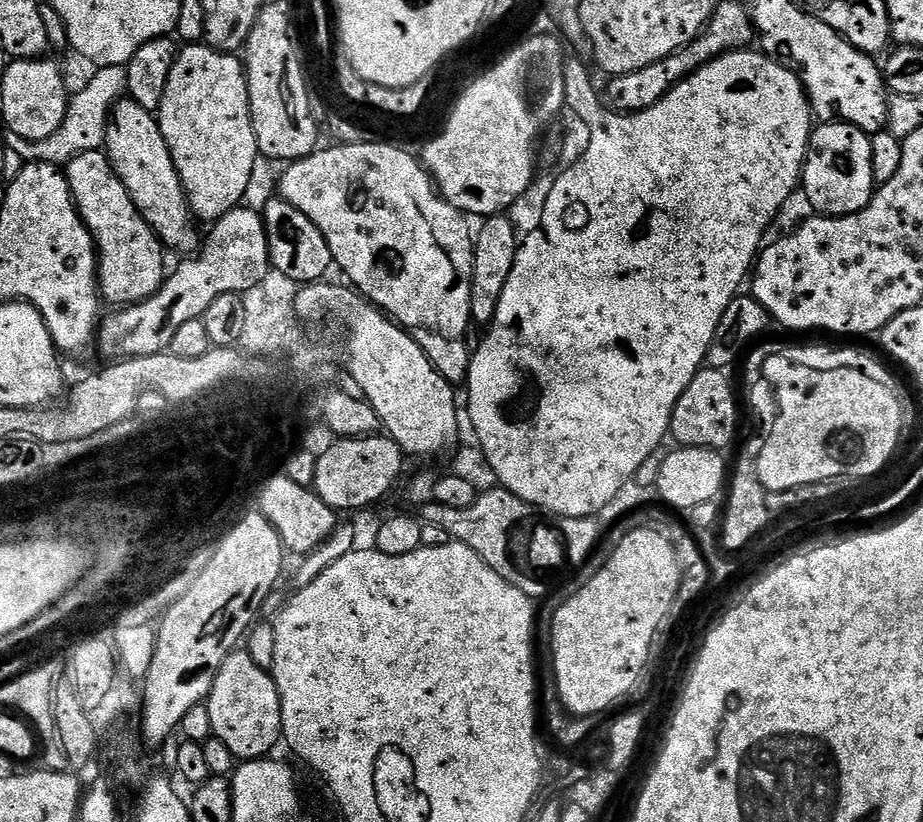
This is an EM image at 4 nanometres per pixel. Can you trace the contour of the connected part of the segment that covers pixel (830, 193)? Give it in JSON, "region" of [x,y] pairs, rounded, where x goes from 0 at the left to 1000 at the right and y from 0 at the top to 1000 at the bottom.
{"region":[[[913,148],[889,150],[875,170],[875,191],[871,193],[869,235],[879,257],[891,263],[920,263],[945,245],[946,232],[941,162]]]}

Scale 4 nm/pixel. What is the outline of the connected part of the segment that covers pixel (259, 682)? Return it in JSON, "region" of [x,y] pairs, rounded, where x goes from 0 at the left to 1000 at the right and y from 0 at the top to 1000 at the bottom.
{"region":[[[267,791],[251,793],[241,805],[241,810],[230,831],[223,858],[226,864],[230,895],[234,900],[235,898],[238,899],[257,920],[257,926],[268,927],[289,921],[294,916],[290,914],[299,904],[301,906],[304,904],[306,859],[303,858],[303,845],[299,838],[299,832],[295,827],[295,819],[280,810],[280,807],[275,805],[275,802]]]}

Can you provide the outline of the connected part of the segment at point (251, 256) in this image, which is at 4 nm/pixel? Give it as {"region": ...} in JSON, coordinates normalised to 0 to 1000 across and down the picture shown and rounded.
{"region":[[[258,252],[249,255],[239,268],[229,274],[230,283],[223,287],[219,300],[211,309],[205,310],[191,327],[183,330],[178,338],[178,345],[172,354],[148,370],[131,373],[122,384],[114,383],[106,399],[106,423],[117,436],[142,436],[144,433],[161,433],[185,425],[189,406],[207,389],[216,389],[228,377],[228,367],[232,363],[241,363],[241,358],[259,355],[265,358],[289,339],[295,315],[290,304],[290,286],[286,274],[286,264],[276,252]]]}

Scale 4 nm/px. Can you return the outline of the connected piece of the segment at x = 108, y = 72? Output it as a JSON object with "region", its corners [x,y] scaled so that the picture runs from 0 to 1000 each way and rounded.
{"region":[[[135,80],[104,83],[96,95],[95,103],[87,113],[79,116],[74,124],[74,137],[67,153],[49,170],[25,170],[20,163],[9,161],[8,179],[18,185],[26,197],[42,197],[73,202],[77,195],[94,185],[106,185],[113,180],[113,162],[119,150],[121,133],[135,120],[139,109],[139,84]]]}

